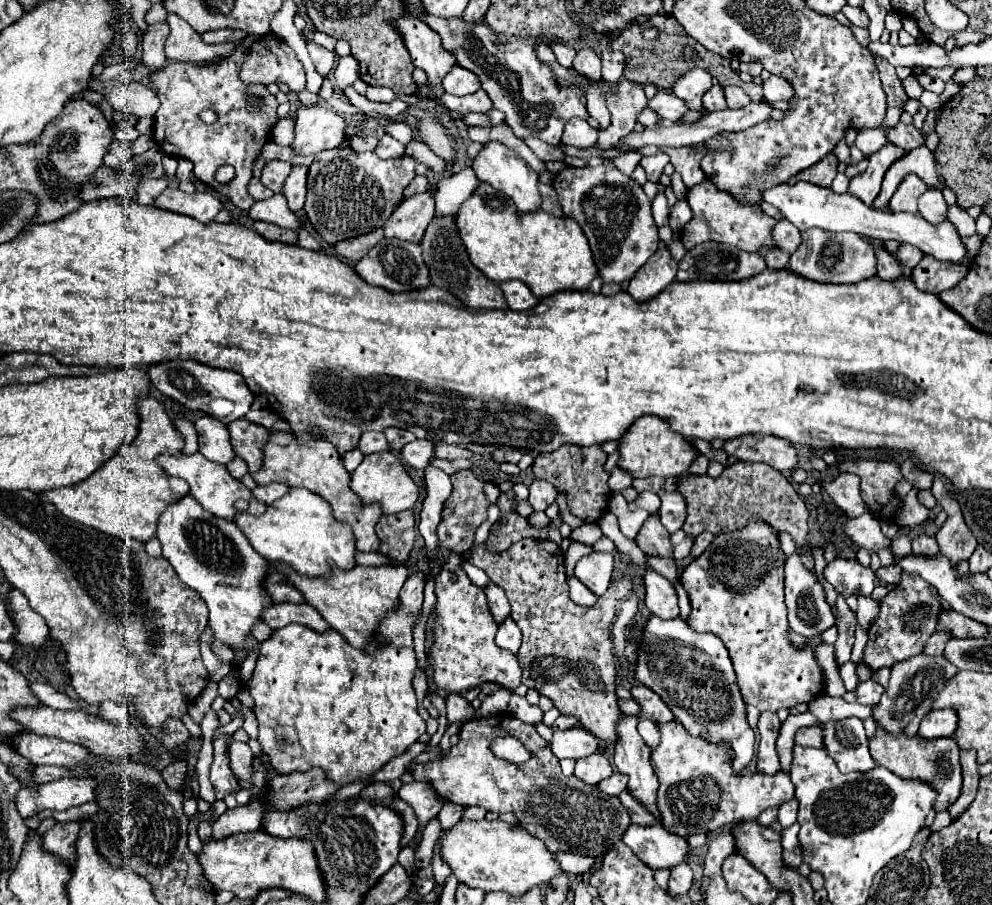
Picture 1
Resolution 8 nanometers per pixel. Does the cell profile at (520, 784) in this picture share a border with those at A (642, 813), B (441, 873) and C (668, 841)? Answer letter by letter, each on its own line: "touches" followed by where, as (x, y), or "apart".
A: touches (626, 809)
B: apart
C: touches (625, 831)

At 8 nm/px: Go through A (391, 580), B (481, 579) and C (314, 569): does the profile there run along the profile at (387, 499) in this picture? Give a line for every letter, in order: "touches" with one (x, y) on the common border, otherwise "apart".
A: apart
B: apart
C: apart

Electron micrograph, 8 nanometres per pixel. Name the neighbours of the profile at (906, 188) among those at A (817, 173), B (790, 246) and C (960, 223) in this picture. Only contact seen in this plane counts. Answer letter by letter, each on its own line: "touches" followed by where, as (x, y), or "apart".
A: apart
B: apart
C: apart

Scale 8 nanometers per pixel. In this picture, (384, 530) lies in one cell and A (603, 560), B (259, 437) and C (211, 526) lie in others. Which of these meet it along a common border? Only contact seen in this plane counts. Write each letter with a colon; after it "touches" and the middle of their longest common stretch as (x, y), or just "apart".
A: apart
B: apart
C: apart

